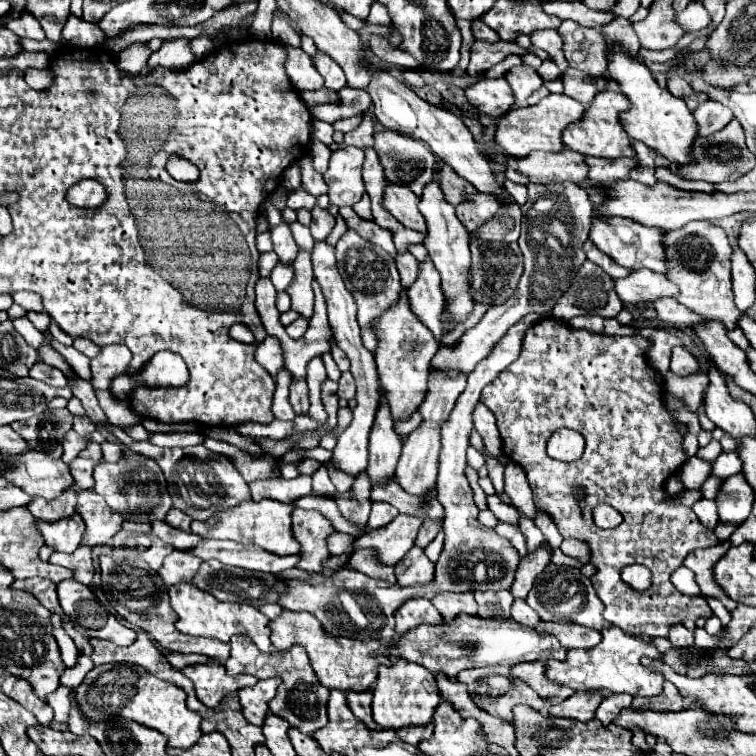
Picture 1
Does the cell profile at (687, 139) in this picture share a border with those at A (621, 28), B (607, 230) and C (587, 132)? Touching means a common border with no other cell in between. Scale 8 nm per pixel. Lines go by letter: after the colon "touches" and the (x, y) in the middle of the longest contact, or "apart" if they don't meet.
A: touches (625, 53)
B: apart
C: touches (625, 111)

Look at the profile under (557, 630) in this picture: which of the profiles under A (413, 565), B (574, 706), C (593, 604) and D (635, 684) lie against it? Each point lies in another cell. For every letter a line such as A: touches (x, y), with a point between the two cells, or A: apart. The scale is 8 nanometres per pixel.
A: apart
B: apart
C: touches (572, 623)
D: touches (589, 648)

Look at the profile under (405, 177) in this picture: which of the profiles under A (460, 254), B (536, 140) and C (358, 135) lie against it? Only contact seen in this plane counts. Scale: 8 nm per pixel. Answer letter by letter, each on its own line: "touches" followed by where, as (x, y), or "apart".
A: touches (430, 182)
B: apart
C: touches (373, 138)

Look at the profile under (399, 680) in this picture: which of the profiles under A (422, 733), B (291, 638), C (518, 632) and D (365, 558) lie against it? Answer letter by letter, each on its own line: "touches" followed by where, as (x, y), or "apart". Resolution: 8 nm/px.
A: touches (413, 725)
B: touches (378, 670)
C: touches (416, 663)
D: apart

